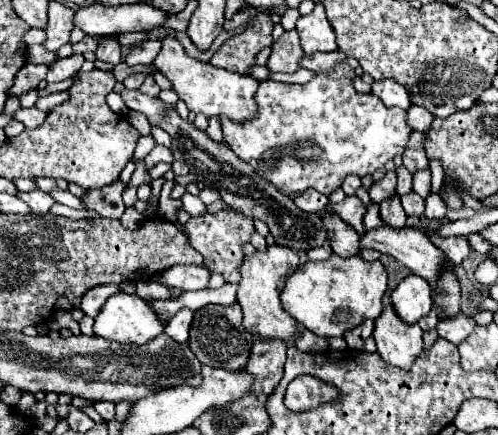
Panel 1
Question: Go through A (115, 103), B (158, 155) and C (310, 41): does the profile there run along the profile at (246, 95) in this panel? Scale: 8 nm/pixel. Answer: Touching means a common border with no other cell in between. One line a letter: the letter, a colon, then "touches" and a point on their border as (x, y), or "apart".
A: apart
B: apart
C: apart

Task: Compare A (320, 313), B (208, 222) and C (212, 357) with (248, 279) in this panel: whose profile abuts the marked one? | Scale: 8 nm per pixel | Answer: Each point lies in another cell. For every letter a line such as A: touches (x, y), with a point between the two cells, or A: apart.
A: touches (280, 297)
B: touches (239, 269)
C: touches (242, 318)

